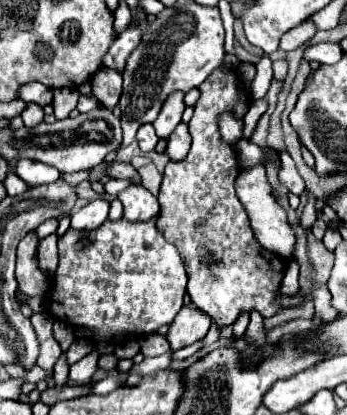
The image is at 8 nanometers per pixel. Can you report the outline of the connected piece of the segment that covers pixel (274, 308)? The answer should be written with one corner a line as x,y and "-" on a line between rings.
215,68
199,86
201,98
189,120
193,138
185,160
165,166
161,192
157,196
161,212
157,230
177,246
187,266
187,294
201,312
205,312
217,328
235,324
239,314
257,310
263,318
271,318
285,308
297,308
305,302
303,294
281,296
279,284
285,276
287,262
267,252
249,228
249,216
235,194
235,179
241,172
235,146
229,146
219,132
219,116
233,112
241,118
249,110
249,92
241,86
237,70

